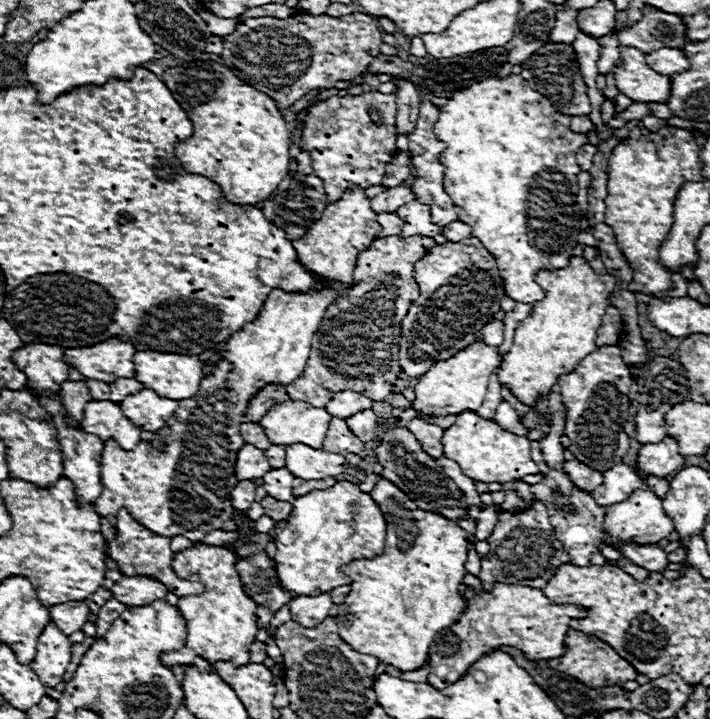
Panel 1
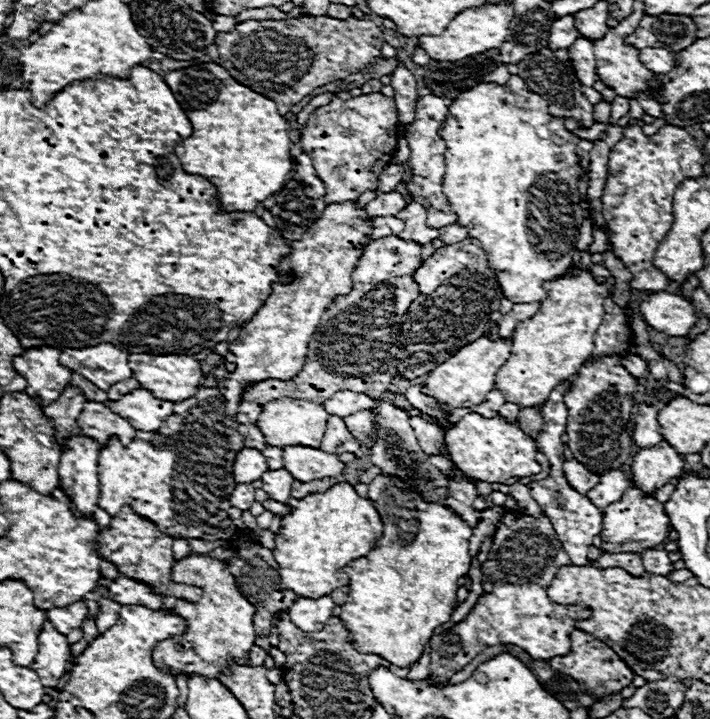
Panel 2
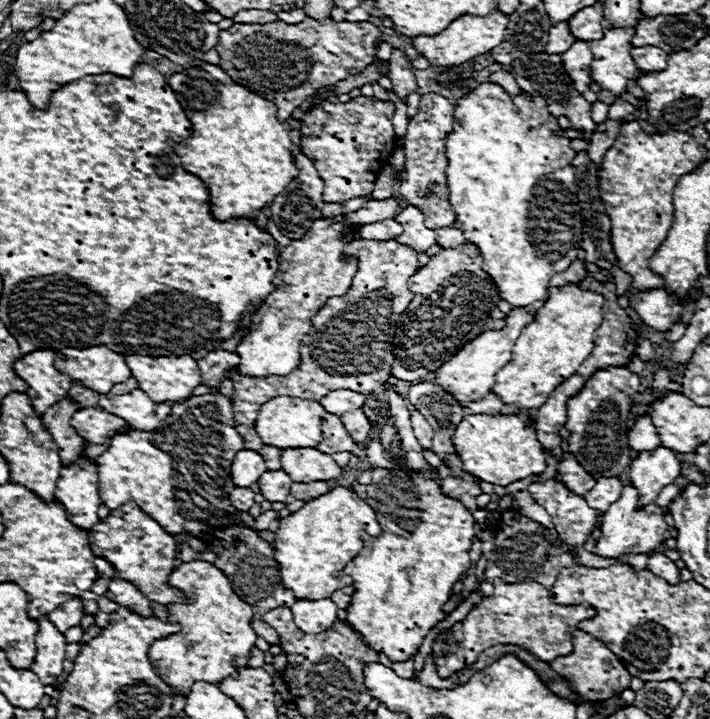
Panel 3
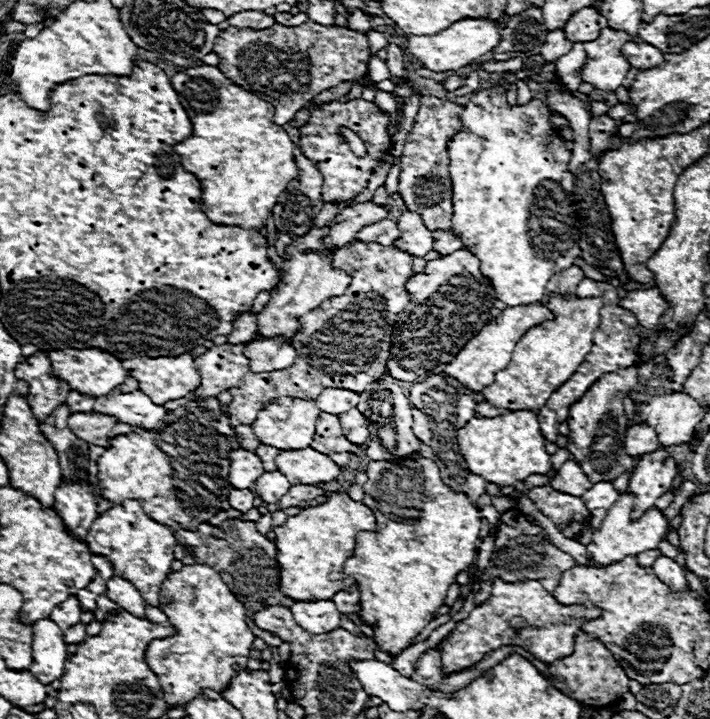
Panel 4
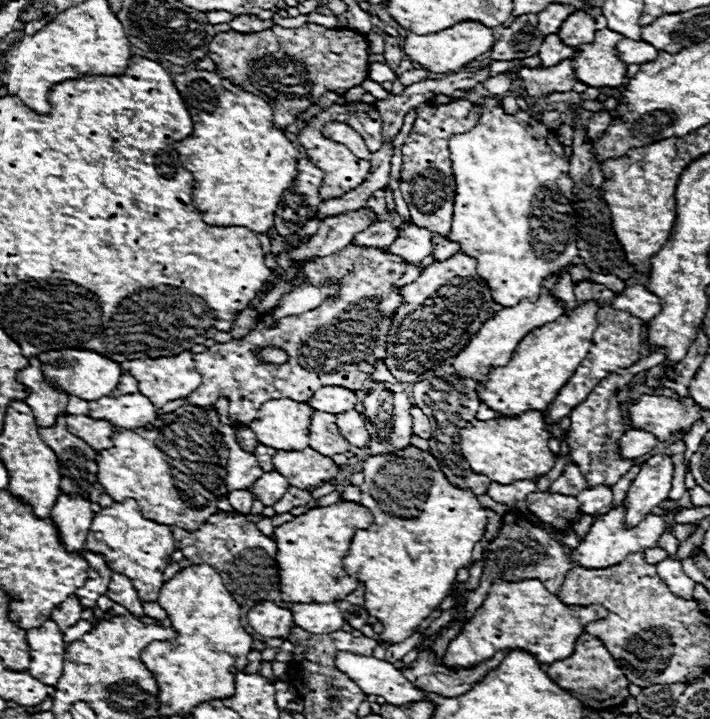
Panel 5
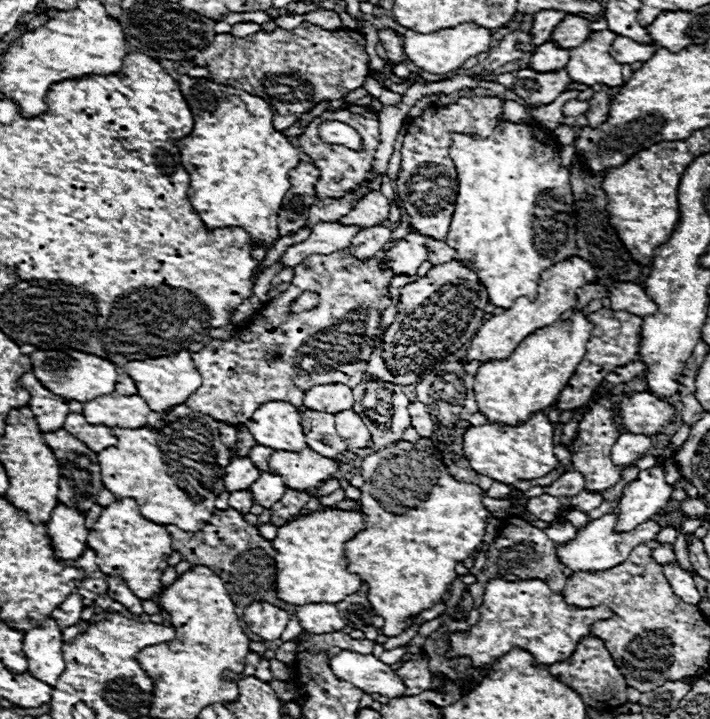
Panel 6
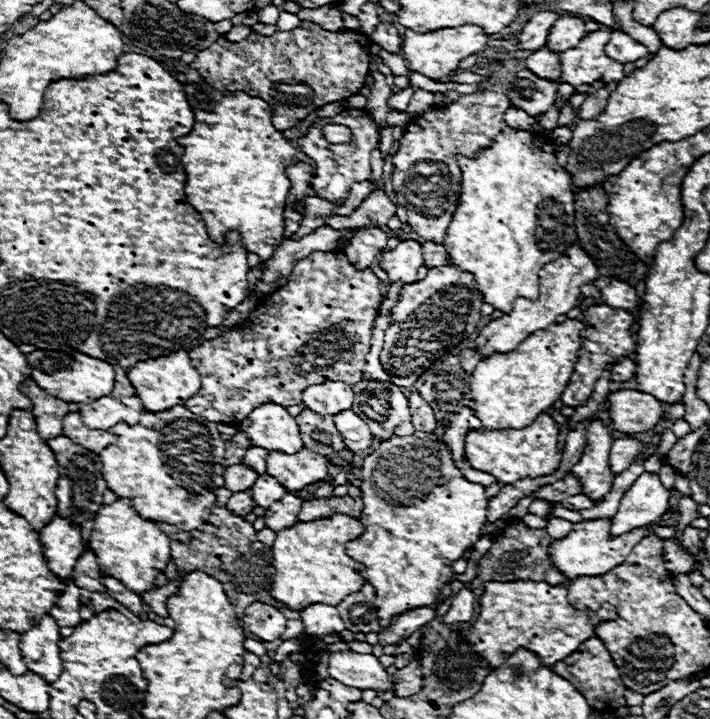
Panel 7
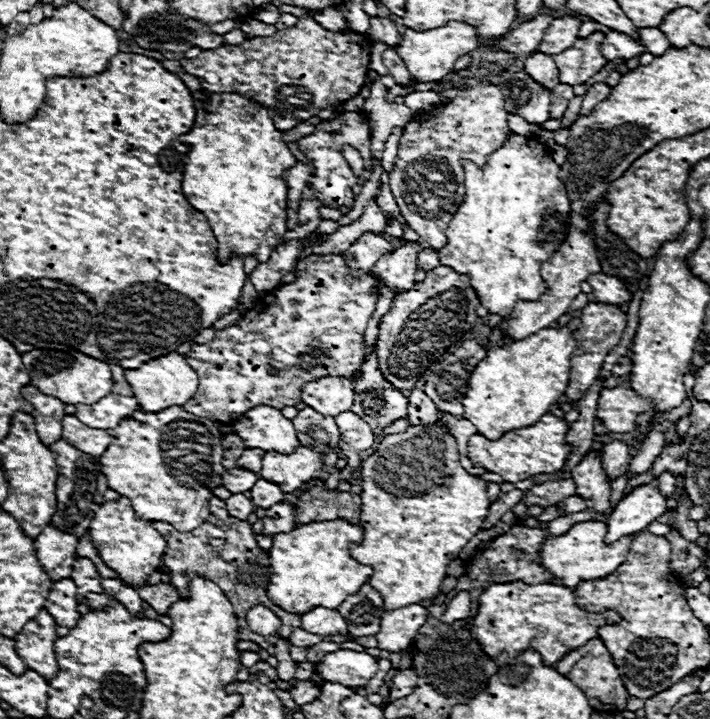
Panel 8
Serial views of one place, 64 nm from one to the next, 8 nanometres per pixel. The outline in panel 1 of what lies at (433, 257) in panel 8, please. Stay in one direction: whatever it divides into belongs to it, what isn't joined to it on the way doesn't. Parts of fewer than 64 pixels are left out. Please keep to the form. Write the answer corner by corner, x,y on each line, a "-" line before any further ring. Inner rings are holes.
456,220
456,222
452,222
450,226
444,226
444,228
442,228
442,234
446,236
448,242
458,242
458,240
464,240
464,238
470,236
470,228
468,228
464,222

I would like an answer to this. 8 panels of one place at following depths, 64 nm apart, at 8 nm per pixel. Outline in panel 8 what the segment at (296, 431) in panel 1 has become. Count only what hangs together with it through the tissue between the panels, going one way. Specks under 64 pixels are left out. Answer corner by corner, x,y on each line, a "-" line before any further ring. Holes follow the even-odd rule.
256,406
248,410
232,424
232,428
234,434
244,440
246,448
292,454
294,448
300,446
292,422
272,406

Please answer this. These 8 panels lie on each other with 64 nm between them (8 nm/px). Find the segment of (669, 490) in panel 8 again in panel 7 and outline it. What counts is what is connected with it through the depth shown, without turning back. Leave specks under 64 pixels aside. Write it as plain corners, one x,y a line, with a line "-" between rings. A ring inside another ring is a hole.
662,466
662,468
658,470
658,476
660,476
660,480
662,480
662,486
668,488
668,490
672,490
678,472
676,472
674,468
670,468
670,466

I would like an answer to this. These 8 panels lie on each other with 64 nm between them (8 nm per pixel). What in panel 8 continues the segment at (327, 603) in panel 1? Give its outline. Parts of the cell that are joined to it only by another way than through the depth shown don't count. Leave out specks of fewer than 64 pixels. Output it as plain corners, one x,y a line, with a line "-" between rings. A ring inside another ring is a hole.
312,608
302,616
302,628
316,636
334,636
348,634
348,622
332,608

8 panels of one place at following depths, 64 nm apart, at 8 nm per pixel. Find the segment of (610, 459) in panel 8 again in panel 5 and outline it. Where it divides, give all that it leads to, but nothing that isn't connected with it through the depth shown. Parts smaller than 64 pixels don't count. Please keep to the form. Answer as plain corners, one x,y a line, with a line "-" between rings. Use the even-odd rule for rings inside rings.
628,430
620,438
620,456
626,460
640,458
656,446
656,436
644,430

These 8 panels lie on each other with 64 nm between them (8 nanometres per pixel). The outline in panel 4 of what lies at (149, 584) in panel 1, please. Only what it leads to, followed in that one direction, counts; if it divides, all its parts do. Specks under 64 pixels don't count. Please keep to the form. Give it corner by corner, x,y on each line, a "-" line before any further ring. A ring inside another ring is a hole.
112,576
112,578
108,580
106,596
108,596
112,602
116,602
120,608
124,608
126,612
130,612
132,616
144,618
146,602
142,600
140,592
132,586
132,582
124,580
122,576

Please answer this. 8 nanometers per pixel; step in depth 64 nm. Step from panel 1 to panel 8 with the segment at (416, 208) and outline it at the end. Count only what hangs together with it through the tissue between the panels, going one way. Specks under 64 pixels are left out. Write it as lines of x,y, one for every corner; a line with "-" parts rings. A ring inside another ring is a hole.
406,242
398,246
394,252
390,252
388,256
382,256
372,266
370,274
380,276
376,280
384,282
394,294
400,294
416,284
414,282
414,274
418,270
416,260
418,260
418,250
414,248
414,244

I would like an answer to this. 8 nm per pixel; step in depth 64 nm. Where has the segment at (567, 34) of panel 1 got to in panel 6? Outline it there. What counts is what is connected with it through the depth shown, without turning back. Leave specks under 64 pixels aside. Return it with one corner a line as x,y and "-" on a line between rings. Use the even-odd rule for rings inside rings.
550,40
548,44
536,48
536,52
530,56
528,66
536,72
556,72
564,68
566,62
568,62
568,52
564,52
564,48
556,48
556,44
552,44

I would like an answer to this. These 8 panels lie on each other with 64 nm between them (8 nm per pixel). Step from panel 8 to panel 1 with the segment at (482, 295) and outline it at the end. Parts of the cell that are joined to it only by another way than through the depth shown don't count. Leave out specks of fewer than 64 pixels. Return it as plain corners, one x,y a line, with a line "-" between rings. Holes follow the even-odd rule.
510,74
508,78
504,80
498,80
498,78
488,78
484,82
478,82
470,88
464,88
460,92
456,92
440,110
440,120
436,122
436,136
438,140
446,142
446,150
444,154
440,156
442,164
444,164
444,192
448,192
448,196
452,198
454,202
454,208
458,212
458,220
468,224
472,228
472,236
476,236
484,248
496,258
496,264
498,264
498,270
500,270
500,276
504,280
504,292
506,296
510,296
512,300
516,302
526,302
526,304
534,304
538,300
544,298
544,292
542,288
534,282
534,276
538,270
560,270
560,268
566,268
570,258
572,258
572,250
574,246
578,244
576,238
580,234
580,212
578,212
578,206
576,206
576,194
578,194
578,172
580,172
580,166
576,164
576,152
580,150
580,146
588,144
588,138
584,134
576,134
568,128
570,124
570,116
564,116
564,114
556,114
556,110
552,108
550,100
546,100
542,94
534,92
530,88
530,84
520,76
520,74
-
550,182
556,182
558,184
558,192
552,192
550,188

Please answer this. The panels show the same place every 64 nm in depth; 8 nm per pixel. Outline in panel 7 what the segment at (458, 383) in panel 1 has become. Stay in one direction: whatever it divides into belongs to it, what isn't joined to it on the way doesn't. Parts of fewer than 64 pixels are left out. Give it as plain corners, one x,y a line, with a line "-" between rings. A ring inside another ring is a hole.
576,240
560,258
552,260
550,264
544,264
540,270
540,298
536,302
530,300
516,300
514,308
510,314
504,314
498,320
492,320
478,336
476,340
476,350
486,358
492,352
510,352
526,340
526,336
534,334
536,330
544,330
546,326
554,324
558,316
566,314
576,306
576,300
580,296
580,286
592,282
598,276
598,266
594,260
584,252
580,242

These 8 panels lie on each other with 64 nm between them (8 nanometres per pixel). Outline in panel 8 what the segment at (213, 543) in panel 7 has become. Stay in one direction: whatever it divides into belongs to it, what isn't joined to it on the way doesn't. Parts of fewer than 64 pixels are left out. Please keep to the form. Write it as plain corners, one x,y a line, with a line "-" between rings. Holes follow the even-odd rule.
228,516
228,524
224,528
212,526
212,524
202,524
200,528
196,528
192,532
176,532
176,528
172,528
170,524
164,524
164,522
152,522
152,526
168,542
166,552
160,562
160,568
172,576
172,586
180,592
180,596
182,596
182,584
188,584
194,576
202,576
202,578
214,580
222,588
222,592
226,594
226,598
230,600
230,604
234,608
238,622
246,624
244,620
246,620
248,608
262,604
262,606
270,608
272,612
276,612
276,616
280,618
282,626
278,630
278,636
288,638
290,632
300,626
298,616
286,614
282,608
272,604
270,598
268,600
264,598
266,586
268,586
268,570
266,570
268,568
268,552
260,552
254,532
252,532
252,524
248,524
246,520

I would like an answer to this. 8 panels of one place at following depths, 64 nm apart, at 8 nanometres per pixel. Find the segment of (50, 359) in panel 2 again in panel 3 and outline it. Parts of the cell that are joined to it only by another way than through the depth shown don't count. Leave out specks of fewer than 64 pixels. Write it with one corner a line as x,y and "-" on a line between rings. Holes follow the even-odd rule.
34,350
24,358
16,360
14,372
28,382
28,398
38,416
42,416
50,406
64,400
72,382
68,376
54,368
54,350

